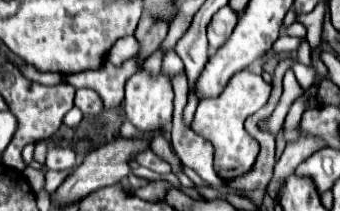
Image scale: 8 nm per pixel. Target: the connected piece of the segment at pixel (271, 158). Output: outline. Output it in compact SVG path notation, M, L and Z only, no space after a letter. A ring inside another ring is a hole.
M281 61L279 67L275 69L275 75L273 75L273 95L267 103L267 107L261 107L257 113L253 113L247 121L245 121L245 129L259 141L261 145L261 153L255 161L255 165L241 177L229 181L229 187L239 191L239 193L249 193L249 191L255 191L255 189L267 189L269 187L269 181L273 177L273 165L275 165L275 137L269 135L269 133L263 133L259 131L257 123L265 117L269 117L281 97L281 79L283 79L283 73L291 67L293 63L291 61Z

